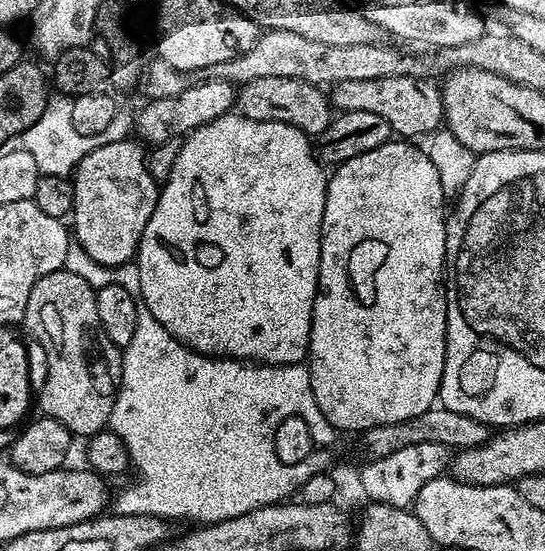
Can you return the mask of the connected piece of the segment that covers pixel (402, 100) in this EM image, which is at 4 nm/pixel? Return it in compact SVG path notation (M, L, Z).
M388 76L380 80L344 80L338 82L329 91L328 97L333 109L338 112L376 112L376 116L388 120L391 131L395 135L403 134L403 139L414 140L417 134L430 136L443 125L444 115L442 112L442 91L433 81L419 81L416 78L404 76Z

